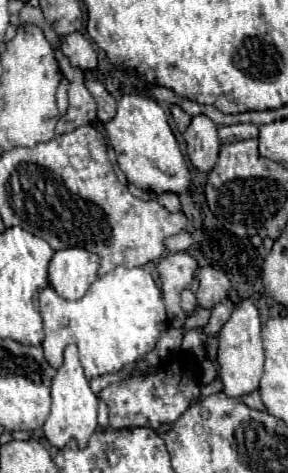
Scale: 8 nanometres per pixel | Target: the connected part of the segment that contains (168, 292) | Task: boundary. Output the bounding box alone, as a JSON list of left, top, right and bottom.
[157,253,197,327]

